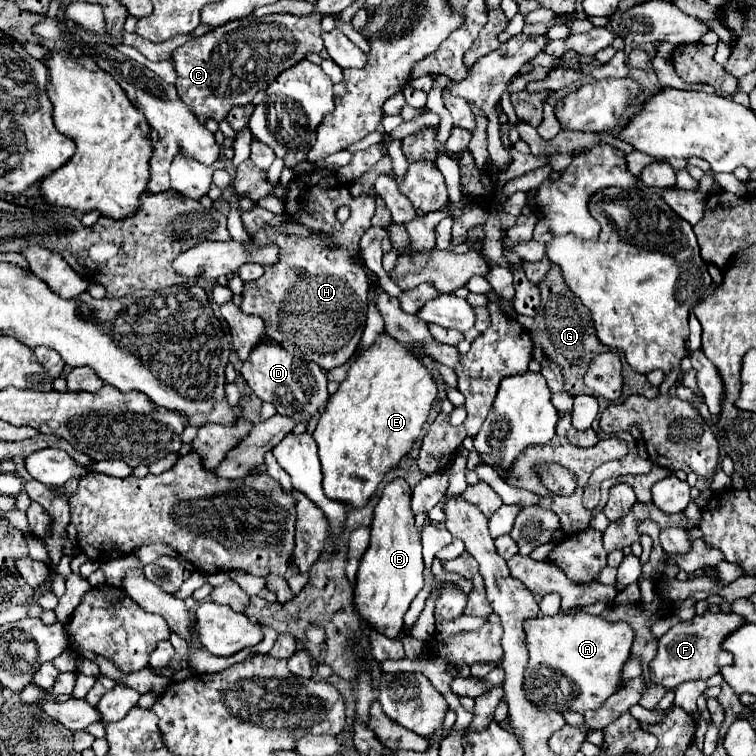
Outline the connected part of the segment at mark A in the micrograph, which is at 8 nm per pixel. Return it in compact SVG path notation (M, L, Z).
M585 612L579 614L555 614L555 616L537 616L525 622L525 630L527 630L527 648L529 648L529 664L527 664L527 674L525 674L525 684L523 690L527 694L527 698L531 700L533 706L535 700L545 702L543 698L535 696L535 672L541 666L547 666L555 672L565 674L567 678L573 680L573 692L575 698L571 700L571 710L575 712L585 712L585 710L597 710L611 694L615 694L617 690L623 688L623 666L629 660L629 650L631 650L631 642L633 642L633 630L625 624L625 622L607 622L601 620L601 616L591 616Z

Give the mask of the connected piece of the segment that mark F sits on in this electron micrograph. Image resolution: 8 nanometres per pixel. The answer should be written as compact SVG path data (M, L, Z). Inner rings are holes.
M707 610L703 616L695 616L687 622L679 622L665 636L659 638L659 652L651 666L651 682L661 684L665 688L679 686L687 680L707 680L719 672L719 668L733 662L731 654L723 650L723 640L733 634L747 620L735 612L711 612Z

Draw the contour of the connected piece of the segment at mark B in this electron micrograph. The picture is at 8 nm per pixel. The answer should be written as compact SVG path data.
M403 478L385 484L383 494L375 506L371 522L371 542L365 550L355 582L355 610L375 630L397 636L403 628L403 616L411 600L423 588L423 556L421 556L421 530L415 526L411 512L411 488Z

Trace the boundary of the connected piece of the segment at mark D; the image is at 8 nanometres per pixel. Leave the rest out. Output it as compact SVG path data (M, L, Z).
M271 340L261 342L261 344L251 352L249 360L243 362L241 374L243 374L243 378L247 380L247 384L251 386L251 390L253 390L261 400L271 402L281 416L293 418L295 424L301 424L301 422L309 424L311 418L319 414L319 408L321 408L321 406L327 402L327 398L329 398L329 394L327 394L327 378L325 378L325 374L321 372L321 368L319 368L315 362L309 362L309 360L305 360L305 358L299 358L299 356L295 356L295 354L285 352L277 342L271 342Z

